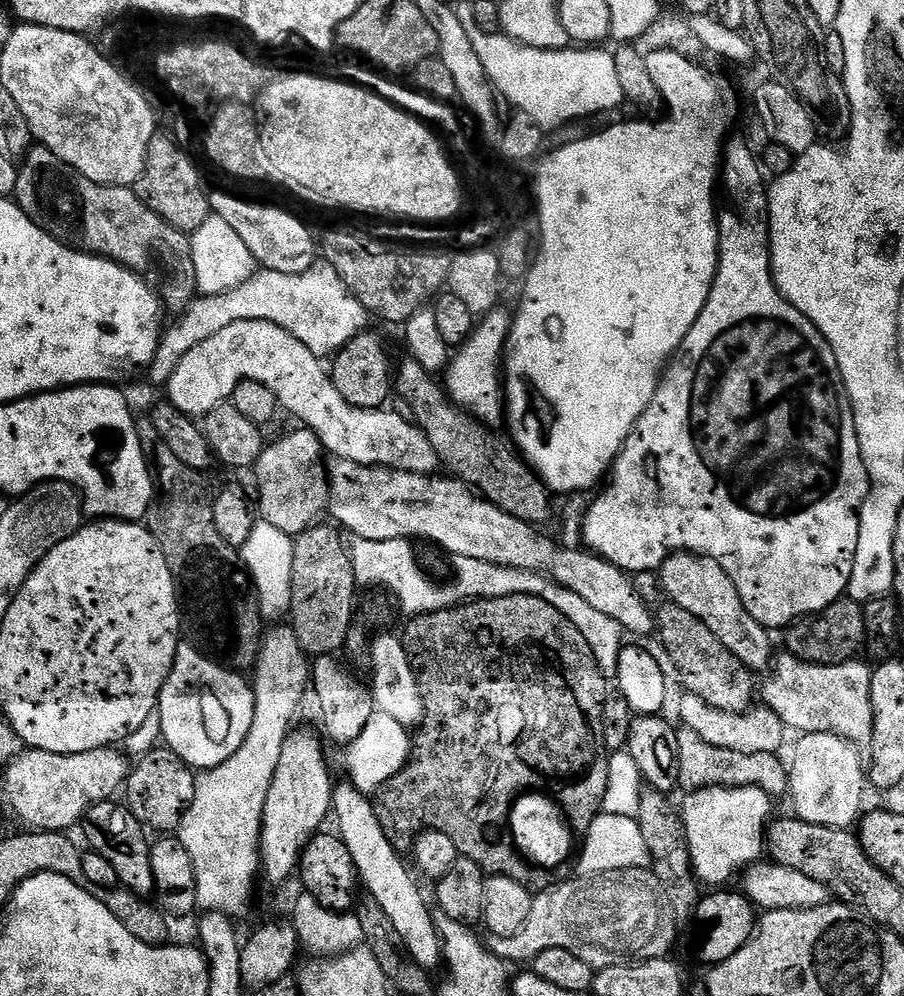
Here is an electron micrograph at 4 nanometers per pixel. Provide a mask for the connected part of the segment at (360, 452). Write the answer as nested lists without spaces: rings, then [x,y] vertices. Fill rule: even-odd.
[[[265,320],[250,322],[234,322],[234,326],[226,326],[226,330],[218,330],[214,338],[206,338],[206,342],[198,342],[182,362],[178,362],[178,370],[166,385],[167,403],[173,404],[182,414],[193,418],[203,418],[210,410],[214,410],[225,402],[231,401],[234,390],[243,380],[262,382],[262,386],[270,386],[274,390],[280,407],[286,413],[297,416],[299,423],[312,431],[324,444],[325,449],[337,460],[358,462],[371,468],[392,468],[396,472],[409,472],[431,476],[441,471],[442,465],[438,453],[430,438],[407,415],[399,416],[396,412],[388,412],[384,408],[359,408],[350,406],[342,394],[334,386],[329,369],[322,365],[321,357],[315,356],[294,334],[282,330],[282,326],[274,326]]]

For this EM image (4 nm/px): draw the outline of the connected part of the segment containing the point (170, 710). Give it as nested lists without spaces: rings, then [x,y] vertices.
[[[181,643],[176,649],[176,661],[160,695],[158,711],[161,716],[161,734],[163,743],[174,754],[181,756],[189,768],[207,770],[226,762],[226,758],[234,755],[238,746],[246,742],[246,734],[250,734],[250,726],[254,722],[256,693],[253,685],[249,681],[247,684],[241,673],[209,658],[189,644]]]

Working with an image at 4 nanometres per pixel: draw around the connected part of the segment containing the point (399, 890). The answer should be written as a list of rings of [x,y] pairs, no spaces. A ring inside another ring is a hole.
[[[350,782],[337,783],[332,793],[332,812],[334,820],[336,816],[336,824],[338,835],[343,840],[346,850],[350,850],[350,858],[354,858],[354,866],[356,874],[363,891],[374,898],[374,902],[378,902],[378,906],[382,910],[386,910],[386,915],[390,917],[390,922],[394,922],[395,928],[398,929],[398,935],[402,938],[404,949],[414,958],[414,962],[418,962],[418,966],[435,970],[442,964],[442,945],[440,936],[436,932],[435,924],[432,921],[432,908],[424,901],[424,896],[420,893],[421,881],[414,875],[413,869],[404,865],[402,857],[396,853],[397,845],[384,833],[382,826],[378,822],[378,814],[376,813],[375,803],[365,793],[359,792],[357,788]]]

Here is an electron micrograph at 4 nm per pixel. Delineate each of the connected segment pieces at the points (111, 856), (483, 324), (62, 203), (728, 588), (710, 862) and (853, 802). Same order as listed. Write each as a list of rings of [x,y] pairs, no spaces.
[[[104,800],[100,804],[94,804],[84,816],[82,829],[84,828],[84,836],[88,839],[87,847],[91,851],[102,854],[102,858],[106,858],[106,862],[114,866],[121,885],[128,891],[141,898],[151,897],[156,887],[154,870],[150,870],[152,844],[150,839],[148,840],[149,833],[144,825],[138,822],[138,818],[134,818],[134,814],[127,806],[116,803],[112,800]]]
[[[497,306],[487,313],[472,330],[472,336],[455,349],[446,369],[446,391],[452,403],[471,414],[485,426],[503,425],[506,420],[504,369],[508,335],[512,332],[513,313]]]
[[[43,146],[28,148],[16,173],[16,190],[14,203],[25,212],[46,234],[61,242],[67,248],[78,252],[87,252],[90,256],[100,256],[104,260],[112,260],[132,272],[144,277],[160,297],[163,307],[175,314],[183,313],[197,299],[196,271],[194,270],[194,254],[191,239],[180,232],[170,222],[158,218],[142,198],[131,188],[119,188],[109,184],[90,182],[78,170],[71,168],[62,158],[58,158],[50,149]]]
[[[678,552],[669,556],[668,561],[658,569],[660,584],[664,587],[667,599],[673,604],[682,606],[682,610],[690,610],[706,630],[711,630],[714,638],[730,650],[753,673],[767,669],[773,663],[772,640],[769,629],[757,622],[746,610],[734,582],[709,556],[698,556],[691,552]]]
[[[698,788],[685,795],[682,819],[689,854],[701,885],[724,886],[766,852],[766,833],[773,819],[773,797],[761,788]]]
[[[805,733],[797,740],[799,742],[789,767],[789,793],[794,802],[793,811],[797,819],[831,828],[853,827],[863,809],[864,784],[866,788],[866,770],[860,753],[852,744],[838,738],[837,735]]]

